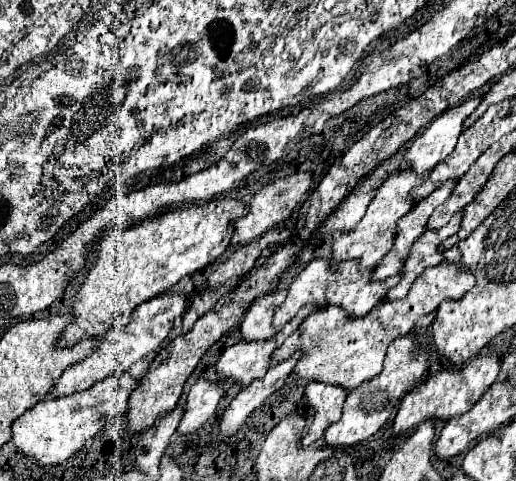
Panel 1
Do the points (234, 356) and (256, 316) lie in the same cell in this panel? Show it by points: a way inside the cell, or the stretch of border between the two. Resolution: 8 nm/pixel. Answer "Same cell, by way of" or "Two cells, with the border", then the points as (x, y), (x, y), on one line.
Two cells, with the border (239, 339), (245, 339), (246, 342), (260, 342), (260, 340), (269, 340), (270, 338), (273, 338), (277, 334), (277, 331)

